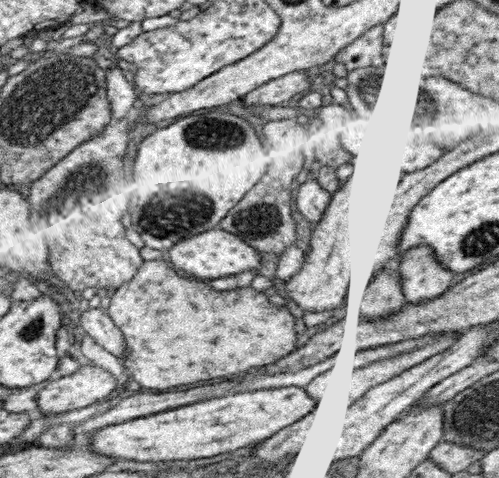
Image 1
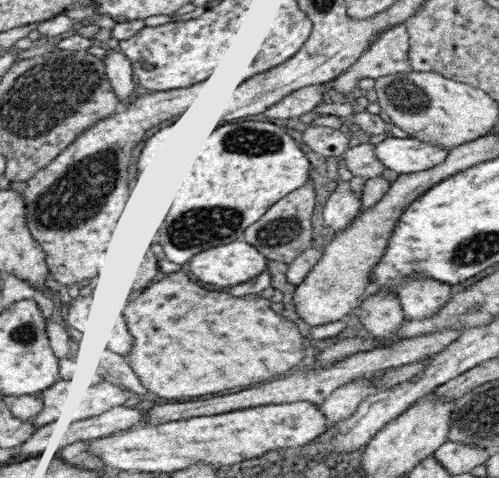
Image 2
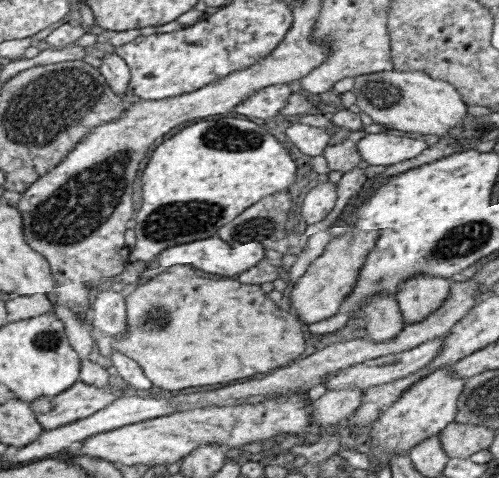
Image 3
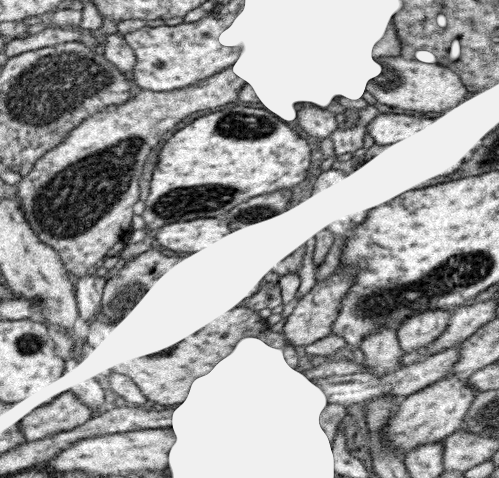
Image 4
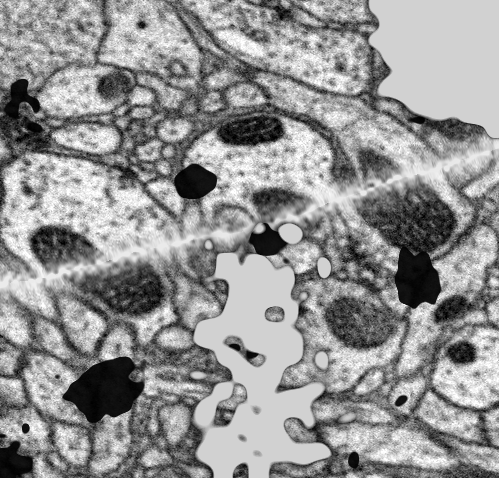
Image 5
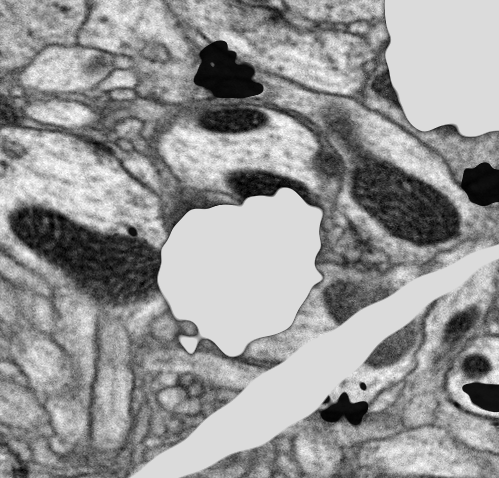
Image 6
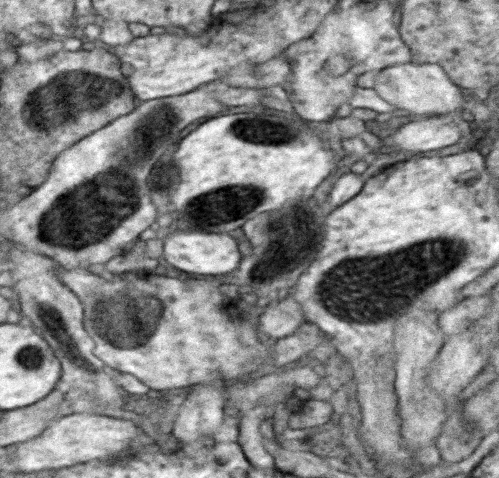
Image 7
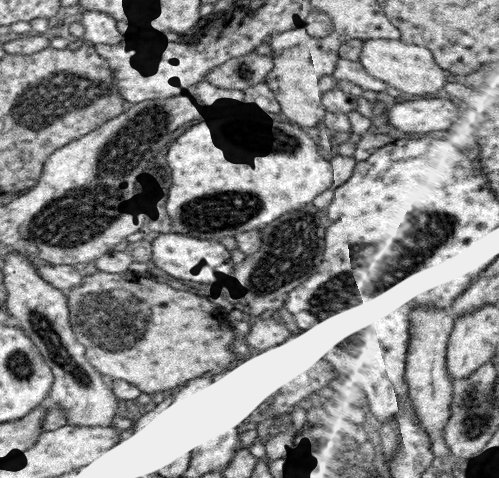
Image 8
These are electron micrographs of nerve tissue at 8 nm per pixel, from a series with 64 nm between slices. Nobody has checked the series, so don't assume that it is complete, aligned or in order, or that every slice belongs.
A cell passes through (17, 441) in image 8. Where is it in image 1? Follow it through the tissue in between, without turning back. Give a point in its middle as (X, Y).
(87, 385)

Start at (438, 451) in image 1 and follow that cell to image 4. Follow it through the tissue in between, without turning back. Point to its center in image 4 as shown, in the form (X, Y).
(462, 450)

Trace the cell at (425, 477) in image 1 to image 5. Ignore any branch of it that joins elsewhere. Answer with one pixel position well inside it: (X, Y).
(73, 442)

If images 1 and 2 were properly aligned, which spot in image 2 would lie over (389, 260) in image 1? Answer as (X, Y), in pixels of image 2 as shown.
(387, 265)

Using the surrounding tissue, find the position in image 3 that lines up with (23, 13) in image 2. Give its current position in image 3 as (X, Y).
(27, 25)

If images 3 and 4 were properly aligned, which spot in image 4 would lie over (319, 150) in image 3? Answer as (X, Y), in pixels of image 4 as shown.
(325, 135)

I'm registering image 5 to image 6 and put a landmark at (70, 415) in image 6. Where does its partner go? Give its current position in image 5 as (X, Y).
(71, 429)

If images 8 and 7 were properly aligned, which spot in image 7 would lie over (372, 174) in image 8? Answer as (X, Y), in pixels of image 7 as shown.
(383, 189)

